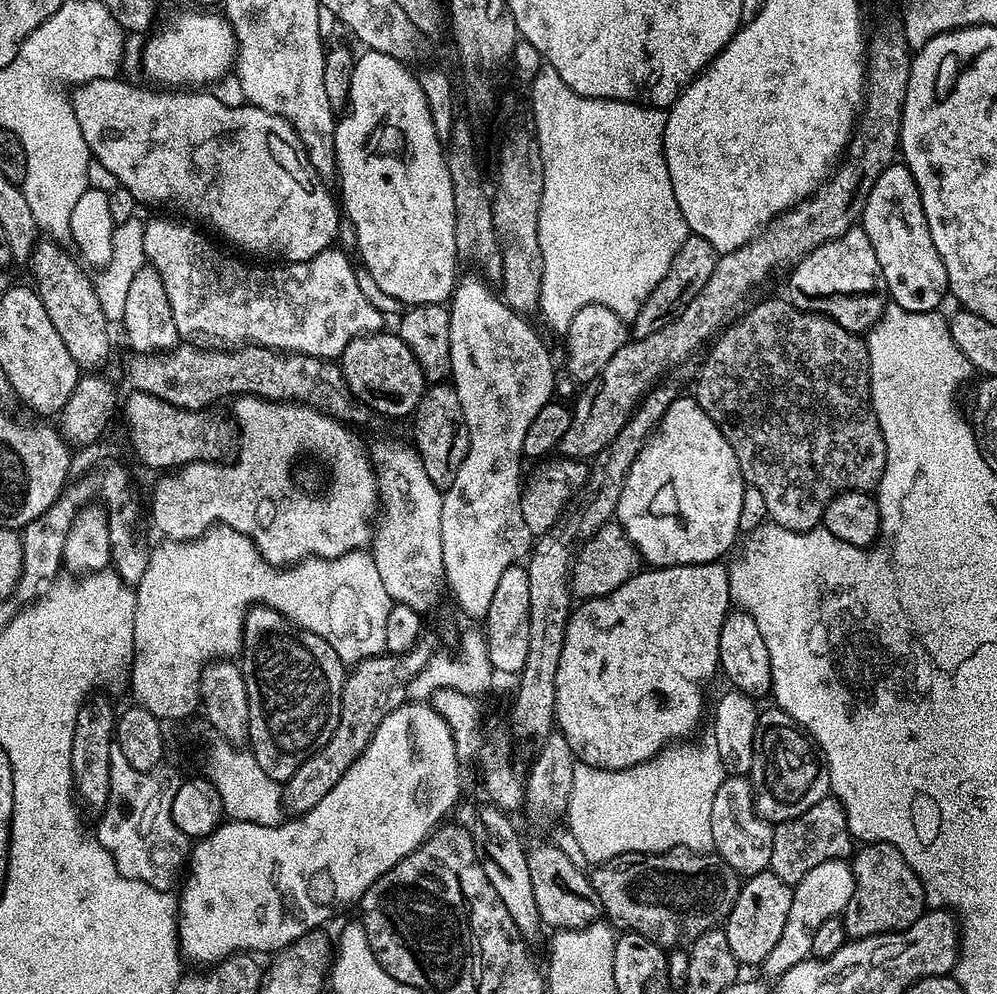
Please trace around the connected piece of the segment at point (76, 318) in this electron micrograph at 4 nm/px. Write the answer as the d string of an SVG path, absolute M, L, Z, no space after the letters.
M50 238L37 241L28 261L29 267L32 267L34 287L75 364L81 371L98 372L110 356L110 322L100 306L93 279L86 276L76 258L75 261L61 248L57 241Z

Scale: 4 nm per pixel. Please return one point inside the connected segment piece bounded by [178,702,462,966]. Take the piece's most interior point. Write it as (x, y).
(254, 888)

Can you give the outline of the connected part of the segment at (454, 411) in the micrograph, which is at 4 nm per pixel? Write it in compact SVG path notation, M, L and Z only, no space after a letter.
M448 382L429 383L416 407L415 420L414 447L426 468L427 477L436 488L447 490L458 474L458 466L462 466L468 453L468 427L455 387Z

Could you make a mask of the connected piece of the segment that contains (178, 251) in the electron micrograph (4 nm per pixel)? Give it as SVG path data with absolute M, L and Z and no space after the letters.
M148 220L145 223L145 258L147 263L162 278L162 286L166 290L166 298L170 298L170 310L174 318L174 326L178 326L178 334L188 342L212 342L217 340L220 346L247 346L258 344L262 348L275 348L277 352L297 352L303 356L316 356L320 360L335 361L346 350L346 346L354 338L366 336L374 332L381 331L385 327L384 316L368 301L368 296L364 293L364 288L360 285L360 280L356 277L356 272L352 269L352 264L348 261L349 253L333 246L324 252L318 253L314 258L306 262L297 264L281 263L279 266L260 266L264 268L251 268L248 264L243 264L240 260L235 260L232 256L227 256L224 252L219 252L206 237L200 232L195 232L191 228L193 225L179 224L176 220Z

